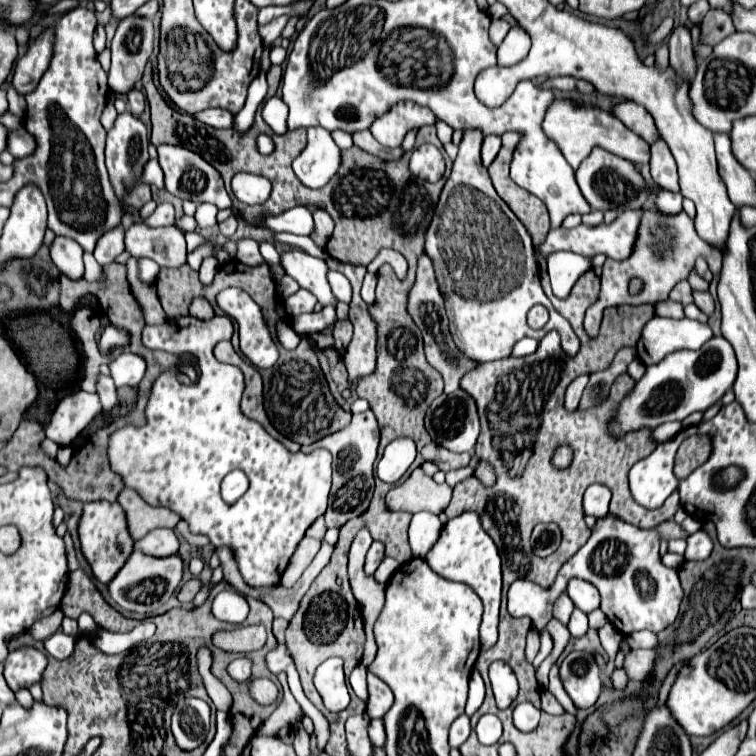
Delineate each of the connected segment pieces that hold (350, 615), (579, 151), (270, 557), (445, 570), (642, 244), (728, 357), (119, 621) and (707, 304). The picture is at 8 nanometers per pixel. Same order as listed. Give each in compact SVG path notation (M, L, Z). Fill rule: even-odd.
M323 568L307 590L307 594L303 596L299 610L291 618L285 638L289 644L289 652L295 660L297 672L301 674L305 696L321 708L321 700L317 700L319 696L313 686L313 674L317 666L331 656L341 656L345 660L345 674L351 674L351 670L361 662L365 632L359 606L355 598L339 598L339 594L331 594L331 574L327 574L327 570Z
M555 98L555 102L545 112L541 128L543 128L545 136L559 146L559 150L563 152L565 160L573 166L573 170L581 164L581 160L585 160L589 156L589 152L595 146L611 150L611 154L617 154L629 162L649 164L649 144L643 142L643 138L639 138L627 126L623 126L623 122L619 122L611 112L601 110L597 106L575 104L573 100Z
M185 316L177 320L171 318L161 326L145 326L141 340L147 348L167 350L179 360L185 360L187 356L199 358L201 376L189 386L153 382L145 408L147 424L141 428L123 426L115 430L109 438L107 454L111 470L121 476L127 488L137 490L151 506L165 506L177 512L189 524L191 532L207 534L213 546L231 546L245 582L251 586L269 586L279 584L299 540L305 536L305 530L327 510L331 490L331 454L323 448L317 448L311 454L291 454L283 444L271 438L259 422L241 414L239 402L245 390L243 374L239 368L221 364L213 356L213 346L219 340L231 340L233 332L229 316L213 316L209 322ZM231 470L243 470L249 478L249 490L233 506L225 504L221 498L221 480Z
M469 510L449 520L443 526L435 546L429 550L427 564L439 576L471 586L473 592L481 598L485 606L483 622L481 622L481 650L491 648L497 642L497 620L499 620L499 602L501 602L501 558L495 542L483 530L479 514Z
M645 212L641 218L641 226L639 226L639 238L635 244L633 254L623 260L611 260L607 258L607 262L603 264L603 274L601 274L601 294L599 300L587 310L585 314L585 332L589 336L595 336L599 332L601 324L601 314L608 307L629 304L637 306L637 304L655 304L657 300L665 300L671 292L671 288L679 282L685 280L691 266L695 266L695 258L697 256L705 256L707 264L711 268L711 272L719 272L721 270L721 256L715 248L711 248L707 242L703 242L693 226L693 220L681 212L677 216L663 216L659 212ZM631 278L641 278L645 282L645 288L641 294L629 294L627 286Z
M713 336L703 348L691 352L681 350L663 358L655 366L647 366L643 378L635 382L631 394L623 398L609 422L609 434L623 438L629 432L641 428L657 428L665 422L681 422L693 412L705 412L709 406L721 400L721 396L733 386L737 372L737 360L731 344L723 336Z
M75 570L73 574L69 574L67 590L65 596L61 598L59 608L63 610L65 616L89 612L101 628L107 628L111 632L129 632L133 626L137 626L137 620L121 616L103 600L103 596L83 570Z
M693 290L693 302L695 302L695 306L697 306L699 310L703 310L705 314L711 314L713 308L715 308L713 298L711 298L709 292L697 292L697 290Z

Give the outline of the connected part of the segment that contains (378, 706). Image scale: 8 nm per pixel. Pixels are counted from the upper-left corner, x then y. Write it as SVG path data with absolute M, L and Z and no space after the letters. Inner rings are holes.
M367 674L367 682L369 682L369 700L367 700L367 714L369 718L383 718L385 712L391 708L393 704L393 694L391 688L379 680L375 674Z

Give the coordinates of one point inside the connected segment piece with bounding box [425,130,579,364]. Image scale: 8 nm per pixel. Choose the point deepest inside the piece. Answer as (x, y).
(483, 257)

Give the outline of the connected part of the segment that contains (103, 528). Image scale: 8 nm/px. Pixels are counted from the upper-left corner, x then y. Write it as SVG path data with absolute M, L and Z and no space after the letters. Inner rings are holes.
M91 502L83 506L83 514L79 518L79 542L81 542L81 552L85 560L89 562L93 576L107 584L111 578L119 572L119 568L125 564L133 550L133 538L127 532L127 518L123 508L117 502Z

